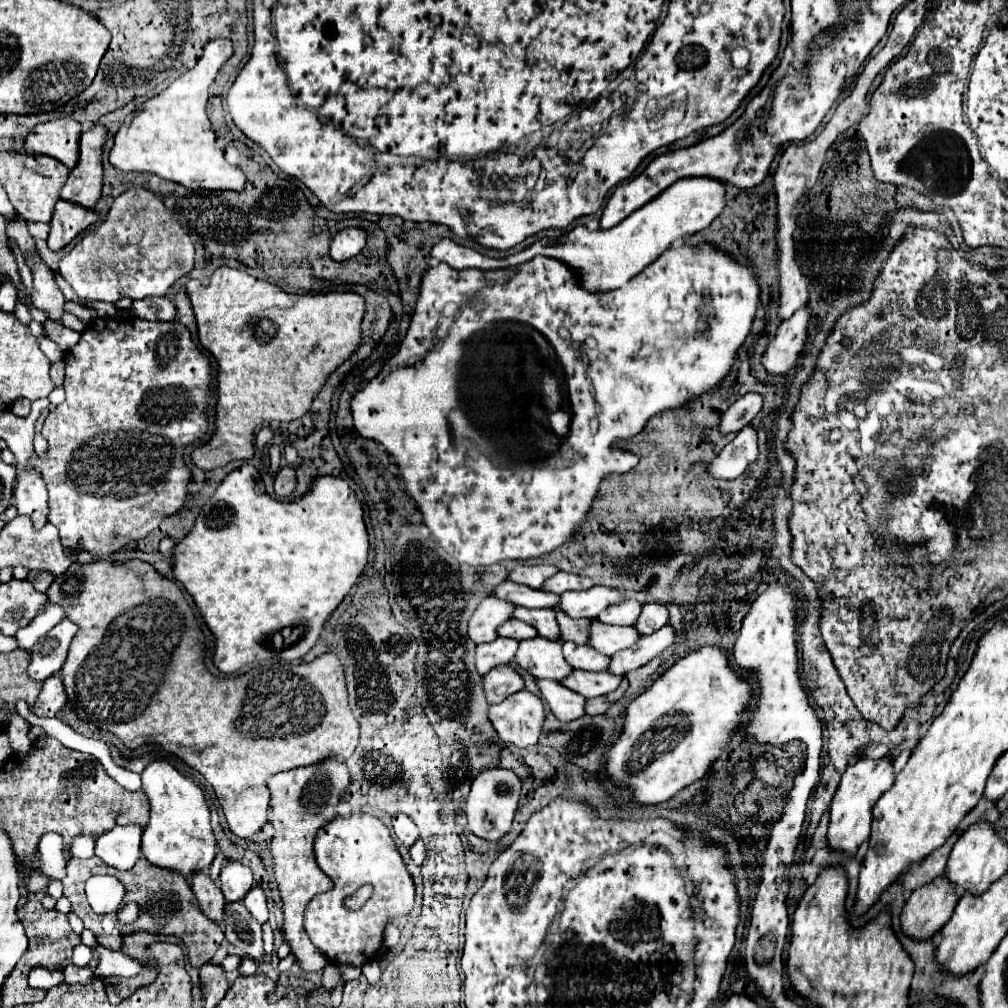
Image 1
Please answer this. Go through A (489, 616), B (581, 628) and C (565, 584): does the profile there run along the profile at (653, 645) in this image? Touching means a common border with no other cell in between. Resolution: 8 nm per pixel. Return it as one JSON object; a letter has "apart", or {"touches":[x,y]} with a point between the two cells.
{"A":"apart","B":"apart","C":"apart"}

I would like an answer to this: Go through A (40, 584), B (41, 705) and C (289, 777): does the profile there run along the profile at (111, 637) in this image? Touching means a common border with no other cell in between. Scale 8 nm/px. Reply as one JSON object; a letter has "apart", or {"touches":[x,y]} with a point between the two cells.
{"A":{"touches":[49,584]},"B":{"touches":[63,687]},"C":{"touches":[290,769]}}

